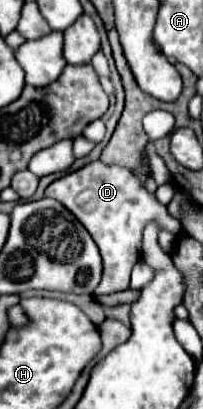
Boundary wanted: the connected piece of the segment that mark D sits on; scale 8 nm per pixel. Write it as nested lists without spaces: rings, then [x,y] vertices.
[[[91,161],[85,167],[53,181],[45,189],[45,197],[53,197],[63,203],[97,243],[103,257],[103,279],[95,289],[97,297],[129,289],[129,275],[133,265],[141,259],[141,235],[149,221],[155,219],[163,225],[163,229],[173,233],[179,233],[181,229],[179,221],[167,213],[167,207],[157,201],[155,193],[149,193],[141,179],[121,165]]]

